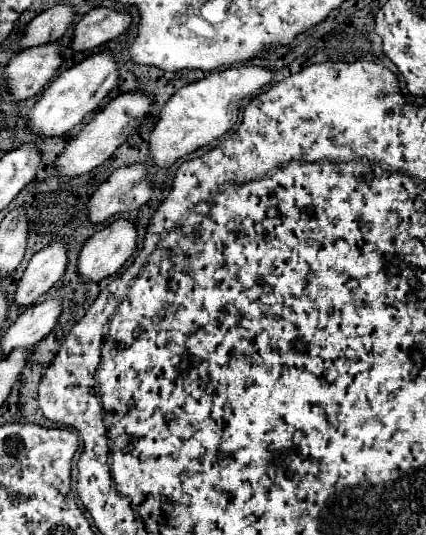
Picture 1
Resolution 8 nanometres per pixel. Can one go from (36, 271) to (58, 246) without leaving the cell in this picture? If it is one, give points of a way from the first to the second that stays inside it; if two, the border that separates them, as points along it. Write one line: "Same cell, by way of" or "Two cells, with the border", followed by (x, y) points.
Same cell, by way of (45, 269)

